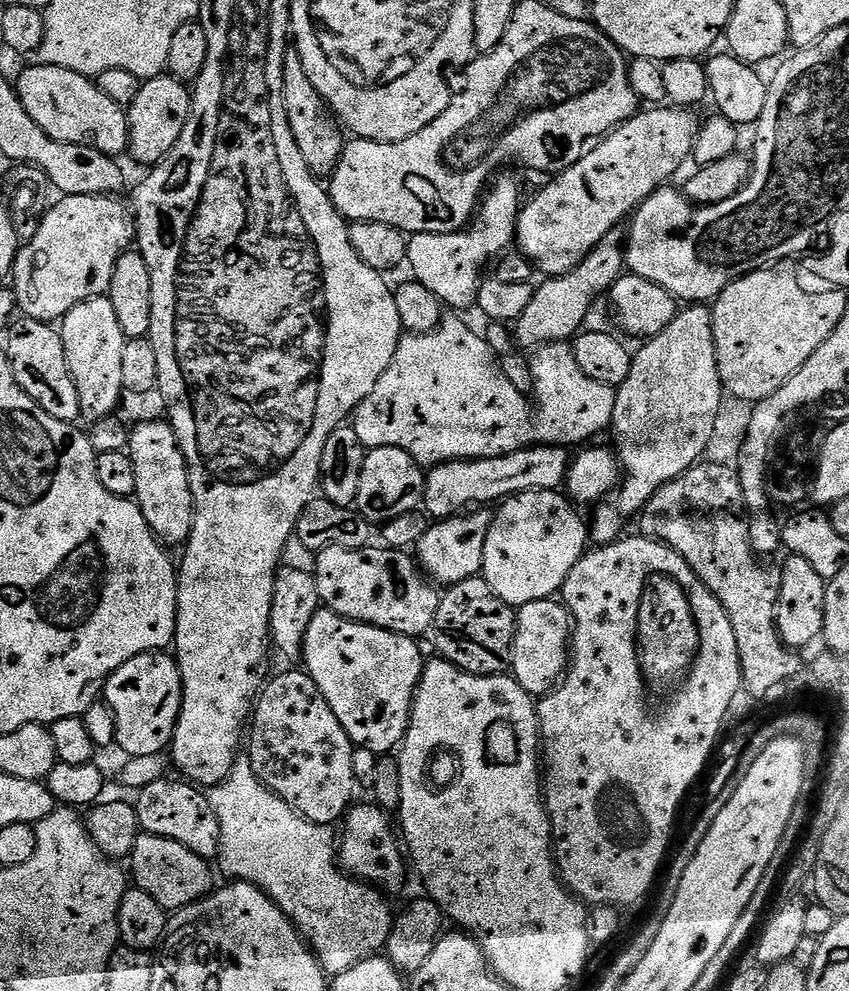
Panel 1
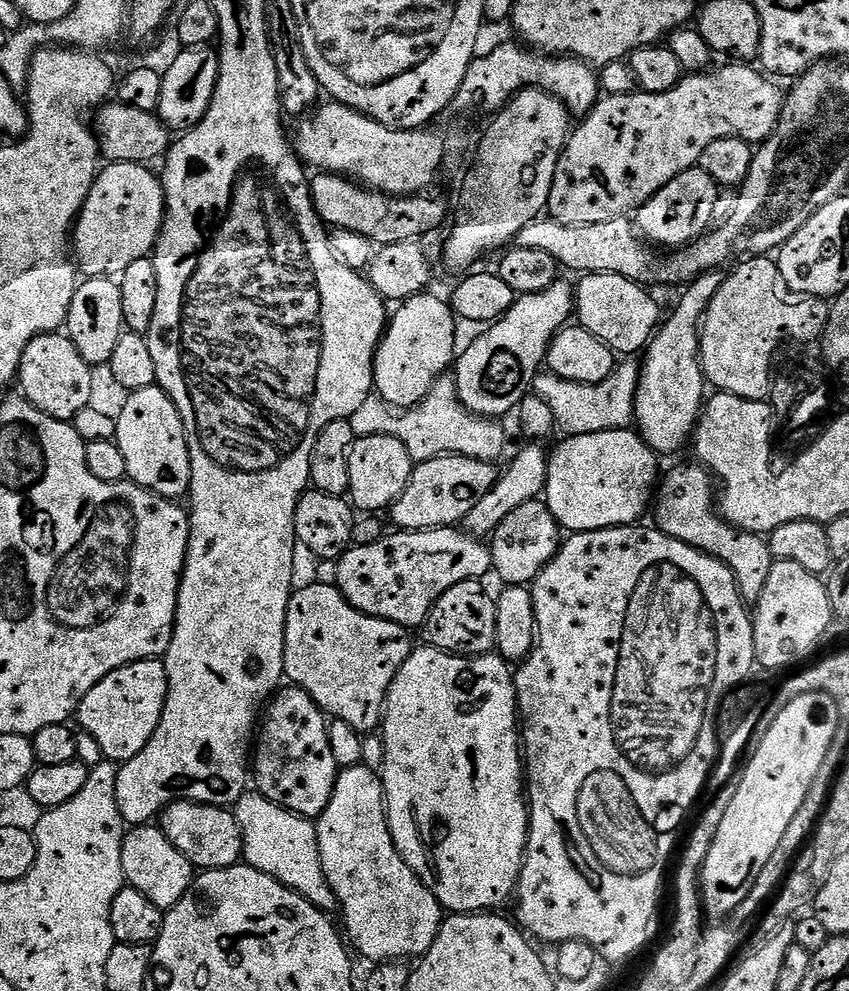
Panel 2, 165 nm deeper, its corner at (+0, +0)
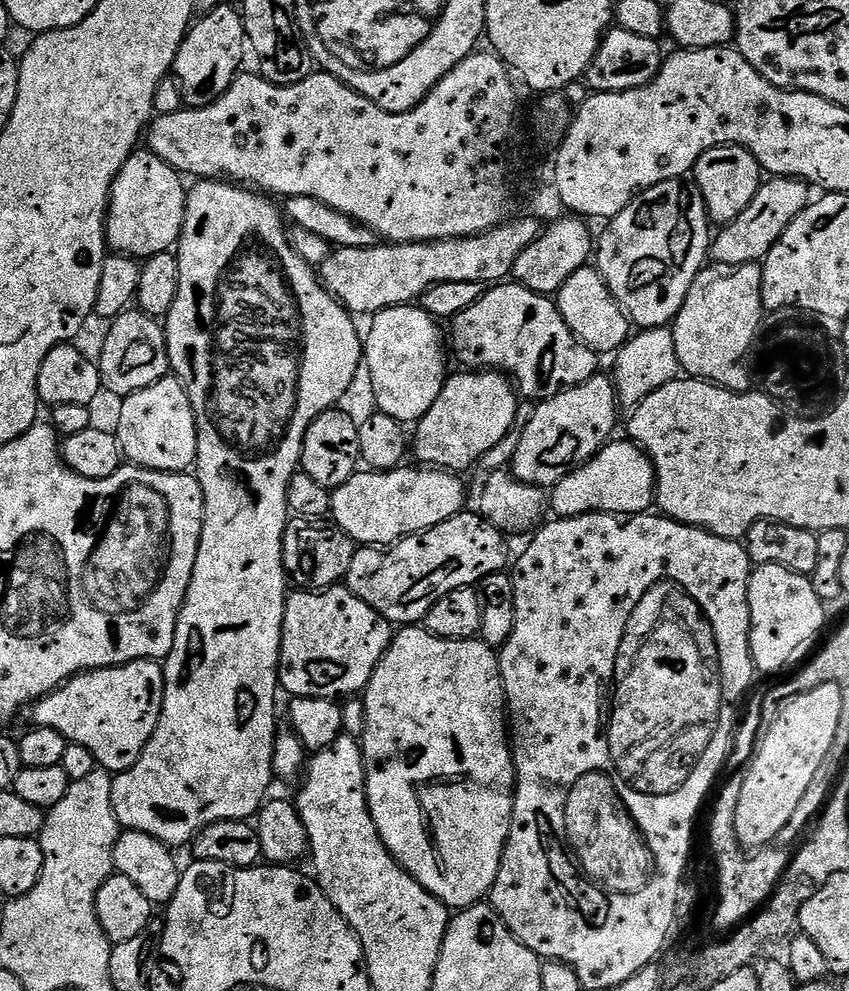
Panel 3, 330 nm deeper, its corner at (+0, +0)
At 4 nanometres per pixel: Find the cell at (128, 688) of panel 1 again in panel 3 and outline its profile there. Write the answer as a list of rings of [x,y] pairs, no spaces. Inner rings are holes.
[[[135,660],[73,676],[31,705],[31,723],[37,728],[58,730],[69,744],[86,746],[103,771],[115,774],[130,770],[142,758],[142,750],[146,750],[146,742],[150,742],[160,721],[163,701],[163,667],[155,660]]]

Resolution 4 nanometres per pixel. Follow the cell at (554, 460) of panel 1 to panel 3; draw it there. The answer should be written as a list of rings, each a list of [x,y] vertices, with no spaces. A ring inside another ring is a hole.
[[[401,466],[390,472],[357,470],[342,486],[331,489],[331,519],[335,525],[360,546],[391,546],[397,540],[425,532],[465,511],[464,484],[459,475],[435,466]]]

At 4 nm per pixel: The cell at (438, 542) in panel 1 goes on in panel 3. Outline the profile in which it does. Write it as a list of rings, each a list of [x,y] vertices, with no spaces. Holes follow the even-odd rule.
[[[597,374],[578,386],[559,392],[557,396],[551,396],[549,400],[541,400],[532,409],[530,422],[522,430],[522,434],[516,437],[516,451],[510,461],[510,472],[522,483],[532,484],[543,490],[551,489],[560,480],[580,468],[588,460],[593,459],[613,439],[612,431],[616,428],[616,385],[611,375]]]

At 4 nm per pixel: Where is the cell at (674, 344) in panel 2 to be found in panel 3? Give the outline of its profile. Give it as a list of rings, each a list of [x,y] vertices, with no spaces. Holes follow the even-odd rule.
[[[777,176],[768,178],[761,183],[758,194],[754,194],[754,202],[734,218],[734,222],[723,225],[720,232],[715,233],[710,244],[710,256],[717,265],[739,266],[742,264],[755,264],[763,261],[770,254],[770,250],[782,238],[786,226],[798,218],[810,203],[809,185],[802,180],[793,180],[790,176]]]

